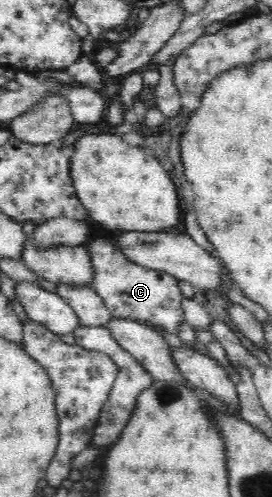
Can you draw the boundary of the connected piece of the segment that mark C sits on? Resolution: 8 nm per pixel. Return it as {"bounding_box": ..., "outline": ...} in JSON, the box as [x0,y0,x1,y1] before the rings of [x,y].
{"bounding_box":[87,235,185,335],"outline":[[[104,235],[93,238],[87,250],[93,259],[94,277],[91,286],[102,297],[107,308],[113,311],[114,316],[132,318],[140,323],[148,322],[168,333],[179,335],[180,325],[185,321],[184,311],[181,310],[185,298],[173,275],[132,263]]]}

